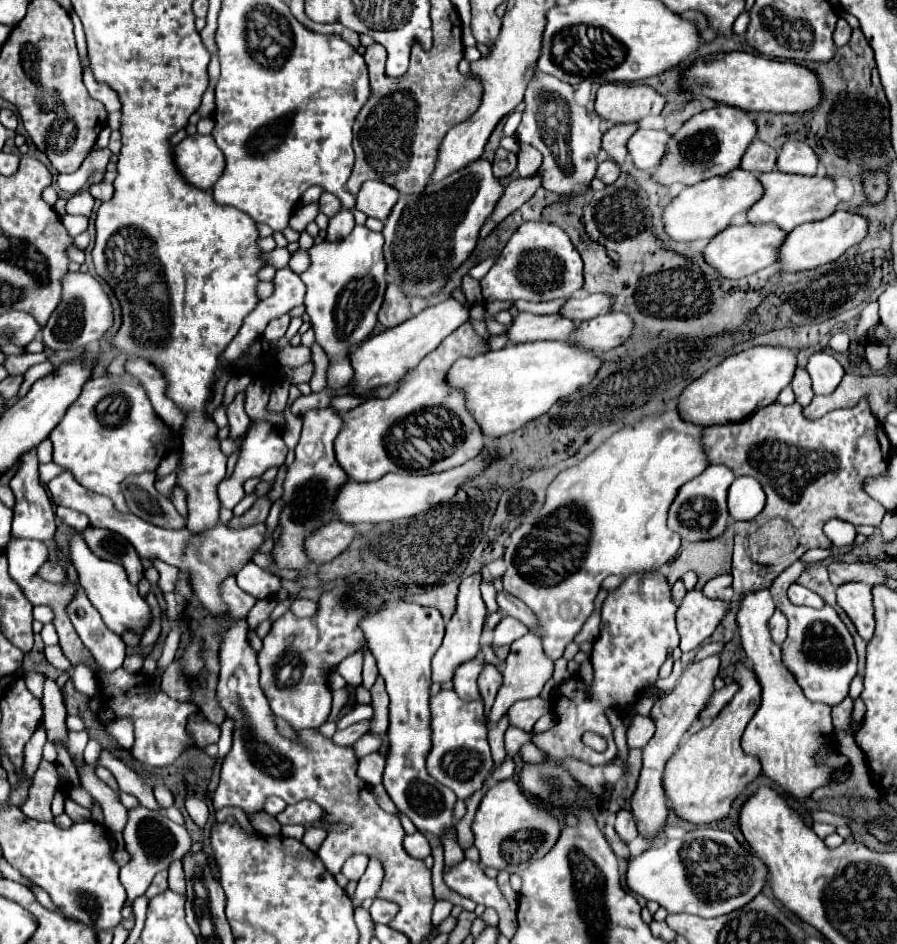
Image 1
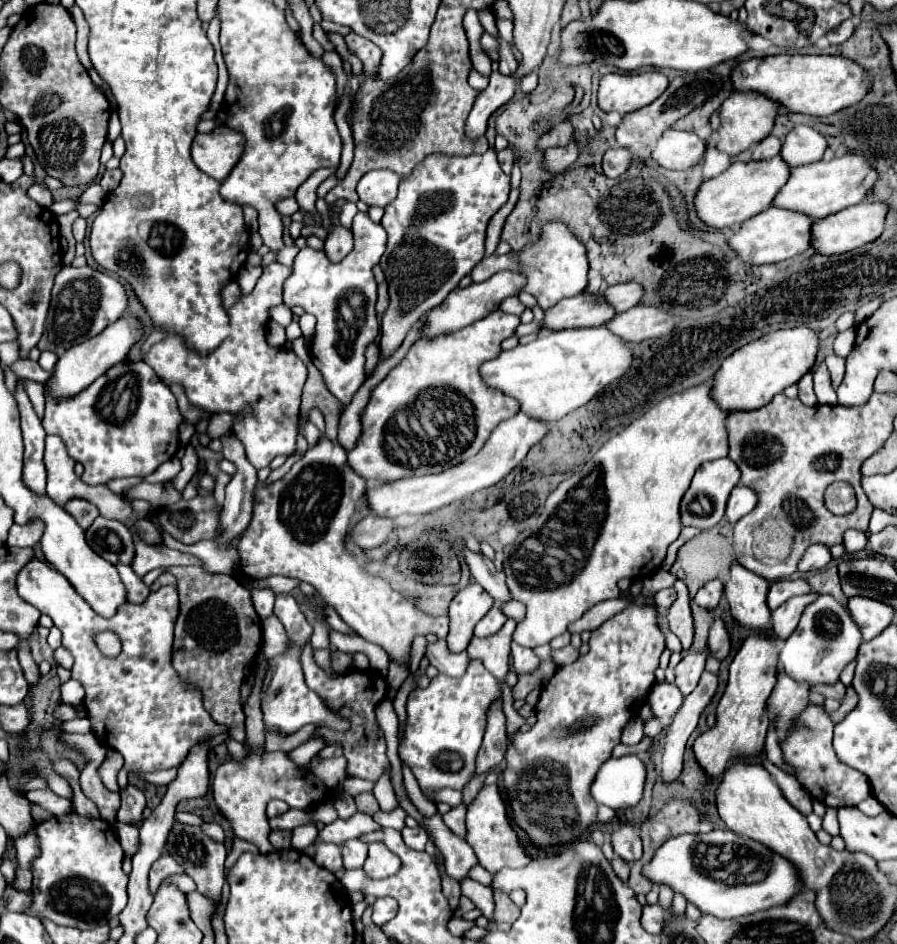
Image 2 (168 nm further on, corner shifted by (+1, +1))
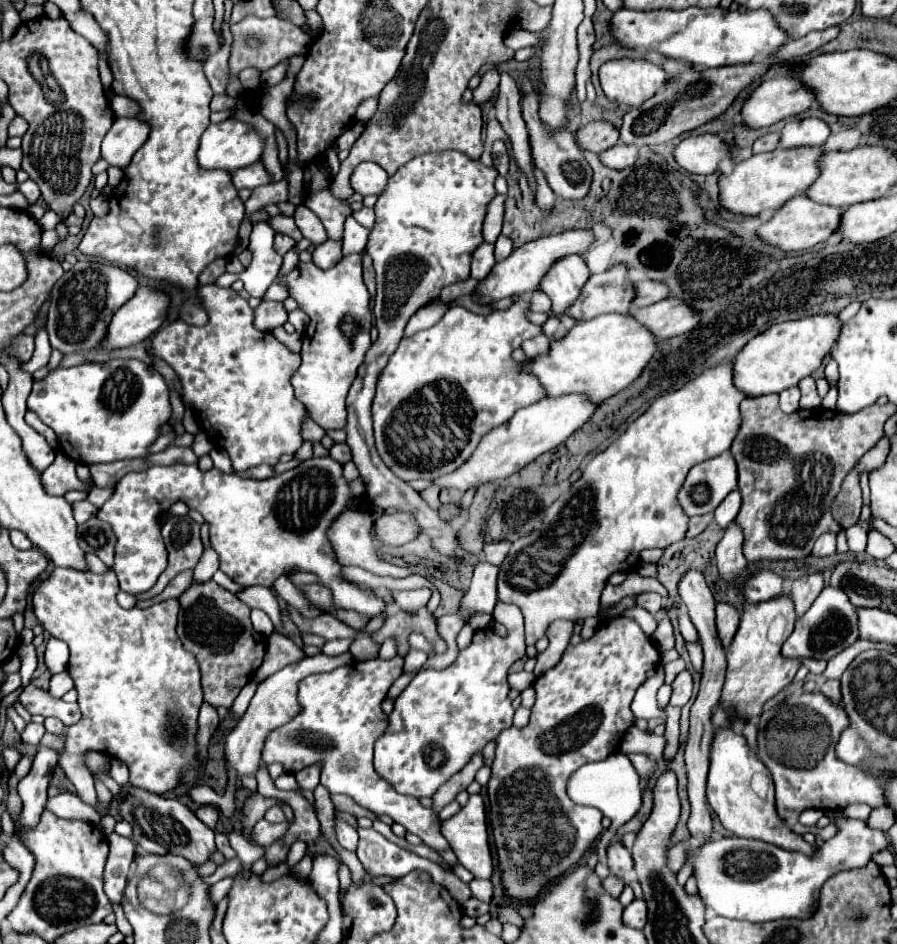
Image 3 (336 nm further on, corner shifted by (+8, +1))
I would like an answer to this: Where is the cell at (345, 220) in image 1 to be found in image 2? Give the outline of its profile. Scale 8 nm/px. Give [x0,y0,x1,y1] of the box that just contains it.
[324,225,352,263]

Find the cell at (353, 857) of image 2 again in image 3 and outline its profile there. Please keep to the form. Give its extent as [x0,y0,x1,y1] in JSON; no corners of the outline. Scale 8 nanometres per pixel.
[335,819,357,851]

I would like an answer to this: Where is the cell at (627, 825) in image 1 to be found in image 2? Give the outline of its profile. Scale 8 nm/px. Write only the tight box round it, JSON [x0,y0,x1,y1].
[612,823,642,863]

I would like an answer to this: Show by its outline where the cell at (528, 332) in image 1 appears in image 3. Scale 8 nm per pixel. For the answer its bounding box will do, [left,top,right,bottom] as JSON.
[567,267,633,321]

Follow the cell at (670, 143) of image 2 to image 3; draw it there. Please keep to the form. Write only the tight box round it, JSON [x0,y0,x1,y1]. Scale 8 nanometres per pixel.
[675,133,729,173]

